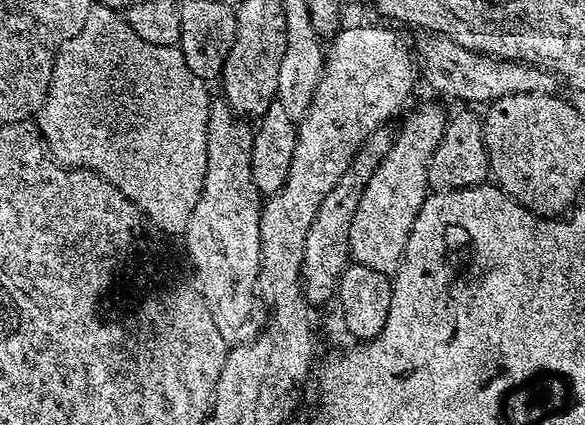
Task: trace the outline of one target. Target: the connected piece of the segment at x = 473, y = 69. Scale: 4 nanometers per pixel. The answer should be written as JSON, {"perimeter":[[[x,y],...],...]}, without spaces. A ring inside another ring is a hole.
{"perimeter":[[[433,35],[431,41],[431,53],[423,69],[423,75],[428,79],[430,87],[441,95],[467,101],[469,103],[466,104],[469,105],[477,105],[473,103],[488,105],[505,96],[552,95],[558,92],[558,78],[541,67],[463,49],[462,46],[455,45],[446,35]]]}

